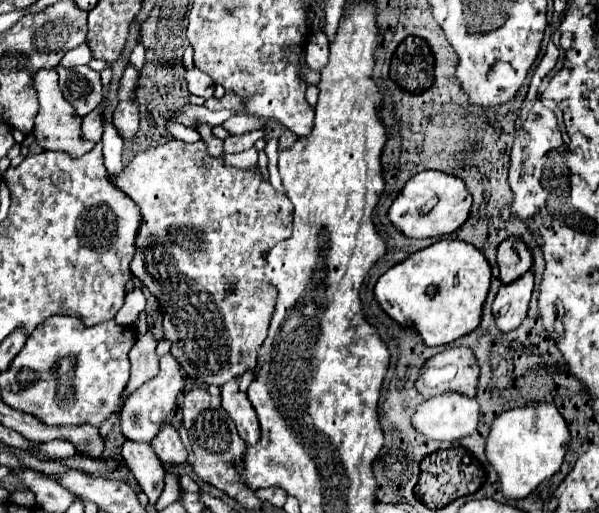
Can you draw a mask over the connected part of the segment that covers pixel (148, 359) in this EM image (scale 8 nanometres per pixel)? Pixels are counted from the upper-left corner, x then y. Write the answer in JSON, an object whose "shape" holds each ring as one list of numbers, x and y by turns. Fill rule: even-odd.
{"shape":[[148,330,146,334,140,334,134,348,130,350,130,362,132,362,132,374,126,388,124,398,128,398,138,386,148,382,154,374,158,374,158,356,156,356,156,344,158,340]]}

